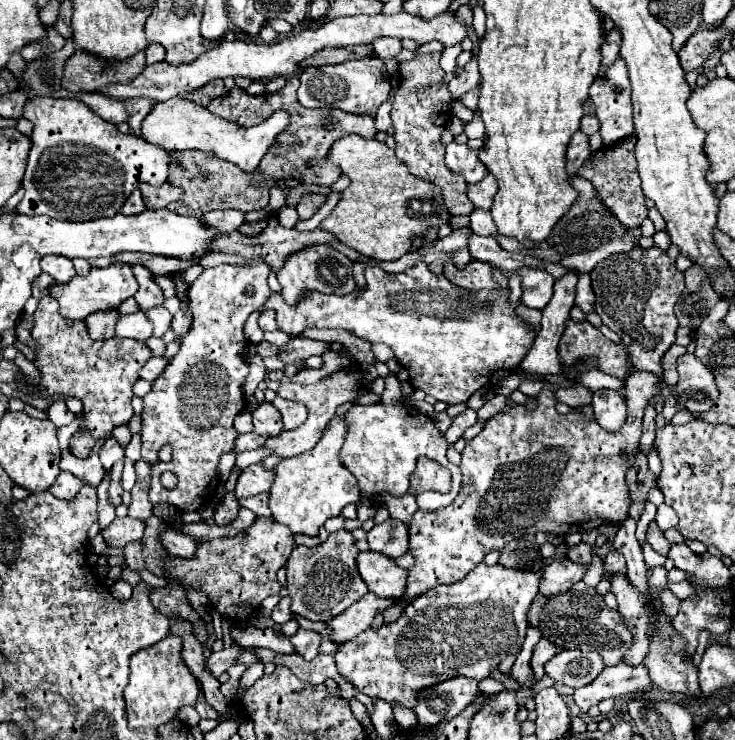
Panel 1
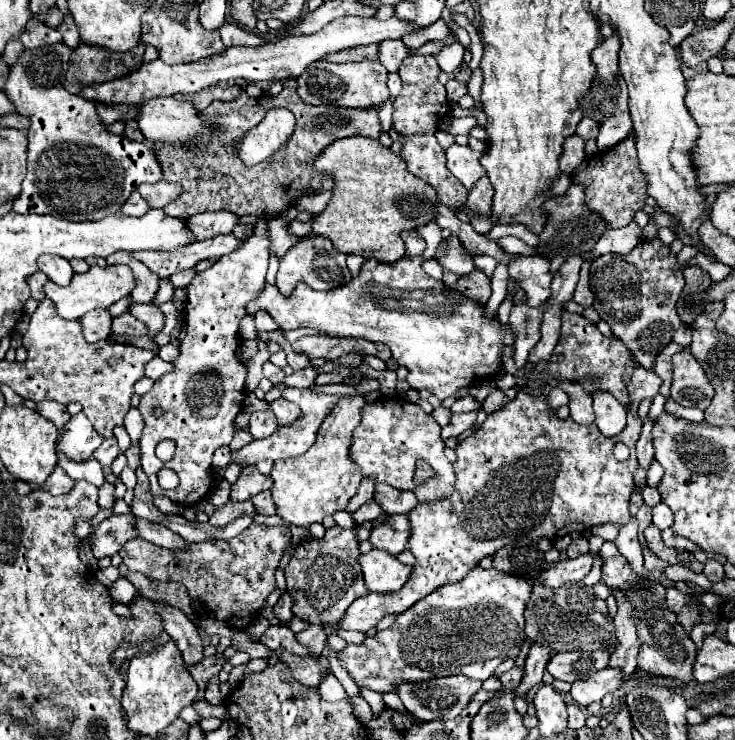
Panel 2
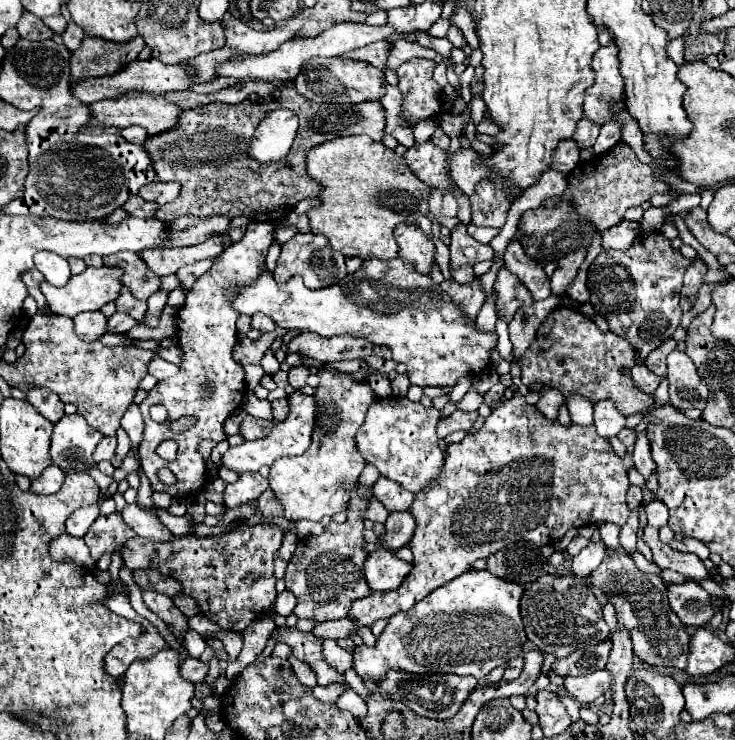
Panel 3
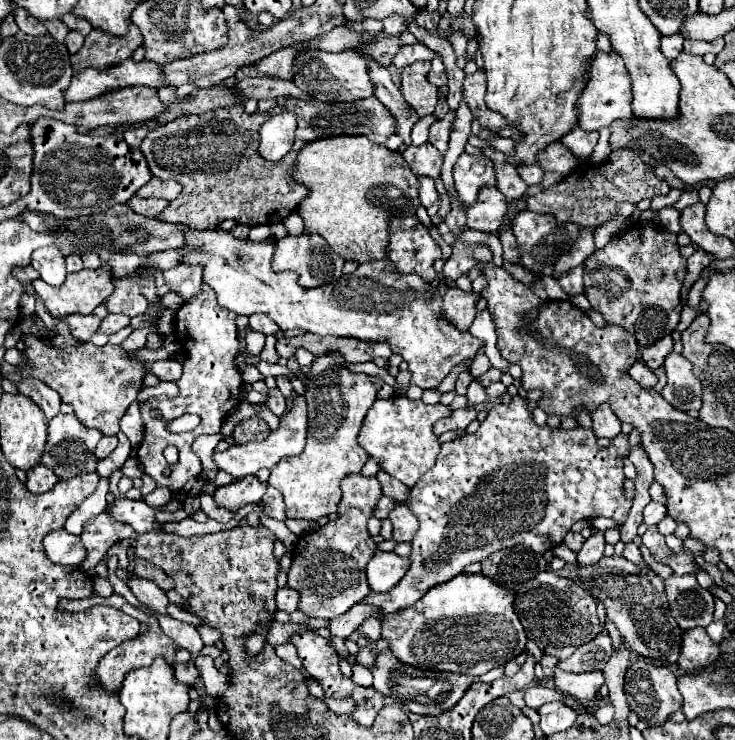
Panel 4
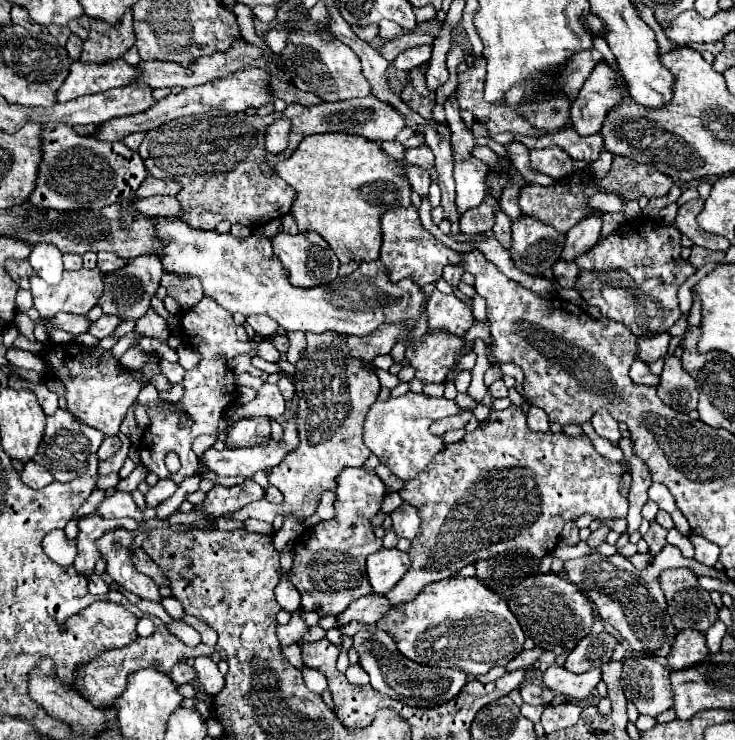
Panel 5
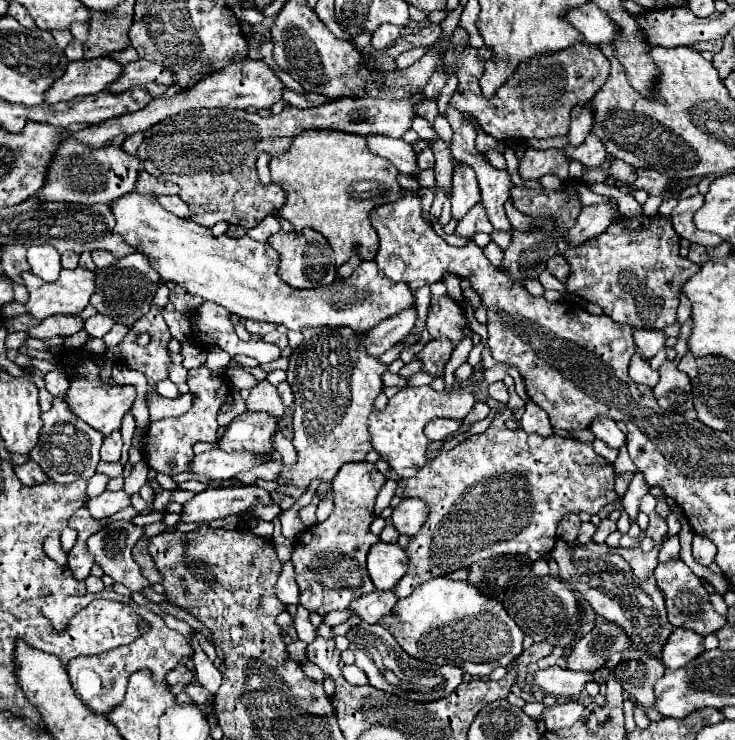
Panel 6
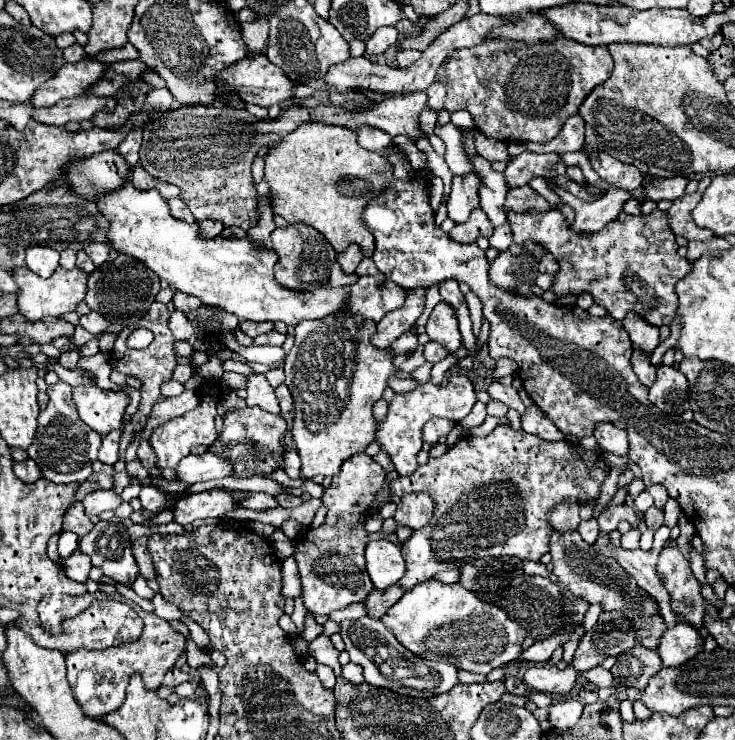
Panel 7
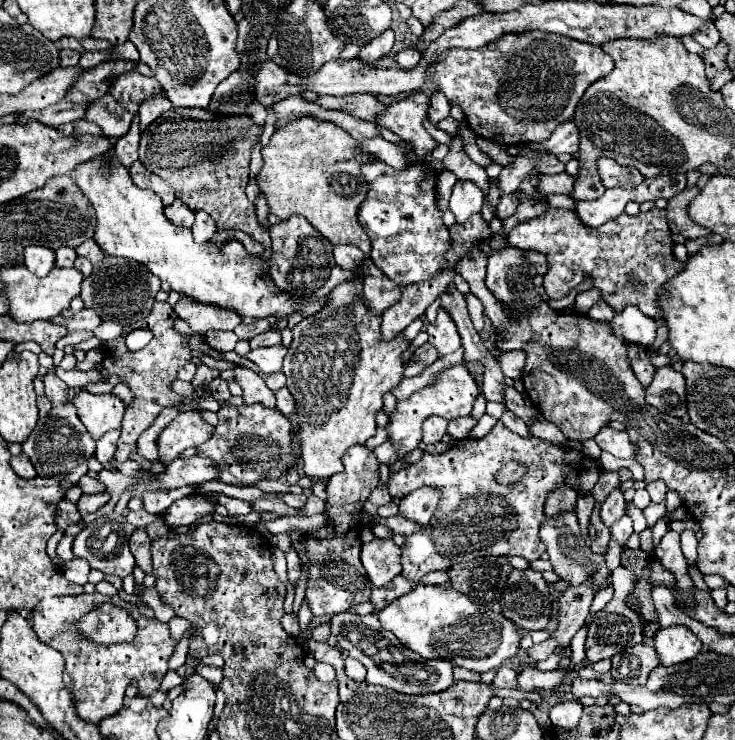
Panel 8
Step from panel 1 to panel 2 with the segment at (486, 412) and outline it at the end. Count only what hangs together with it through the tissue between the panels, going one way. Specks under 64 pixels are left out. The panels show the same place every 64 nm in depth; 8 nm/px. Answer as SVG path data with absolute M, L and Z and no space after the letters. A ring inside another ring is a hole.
M496 388L494 392L490 392L488 396L486 396L486 400L482 402L482 408L486 410L486 412L494 412L496 408L500 408L504 404L504 392L500 390L500 388Z

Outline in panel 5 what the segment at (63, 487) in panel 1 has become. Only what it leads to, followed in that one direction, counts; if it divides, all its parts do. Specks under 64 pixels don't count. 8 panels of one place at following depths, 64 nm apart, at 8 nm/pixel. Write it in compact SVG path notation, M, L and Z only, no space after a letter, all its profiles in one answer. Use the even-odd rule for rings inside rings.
M26 462L24 464L24 470L20 472L20 478L22 478L22 482L26 484L26 486L30 486L30 488L44 488L44 486L48 486L54 478L48 474L48 470L44 470L40 464L36 464L36 462Z

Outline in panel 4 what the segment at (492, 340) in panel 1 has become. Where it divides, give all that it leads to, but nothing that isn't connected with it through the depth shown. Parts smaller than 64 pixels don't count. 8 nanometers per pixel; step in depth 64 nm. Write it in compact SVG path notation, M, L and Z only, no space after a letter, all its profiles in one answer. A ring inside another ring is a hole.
M188 230L184 232L186 244L182 250L182 264L202 266L204 282L216 292L218 304L236 314L252 316L256 312L270 316L282 330L302 330L318 336L352 336L368 342L386 340L392 346L392 352L402 354L412 372L412 382L420 388L436 388L448 372L462 360L474 358L478 348L484 348L484 342L474 338L470 332L458 332L446 320L440 320L440 294L418 276L396 276L396 268L388 260L374 260L360 264L354 274L342 276L334 284L324 284L318 288L302 288L296 284L294 272L272 272L274 258L274 238L254 242L238 240L230 232L220 230Z

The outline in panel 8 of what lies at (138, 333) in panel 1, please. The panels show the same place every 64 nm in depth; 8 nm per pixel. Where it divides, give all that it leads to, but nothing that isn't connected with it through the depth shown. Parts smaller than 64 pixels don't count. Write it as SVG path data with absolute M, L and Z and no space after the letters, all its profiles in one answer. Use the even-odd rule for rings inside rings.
M88 308L76 312L74 316L66 318L66 316L56 316L50 322L56 322L60 326L64 326L68 332L80 332L80 330L94 330L102 320Z

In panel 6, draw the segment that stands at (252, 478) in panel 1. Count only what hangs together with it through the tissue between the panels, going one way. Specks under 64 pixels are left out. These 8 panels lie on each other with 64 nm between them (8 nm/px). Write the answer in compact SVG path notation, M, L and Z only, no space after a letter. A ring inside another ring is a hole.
M258 486L246 488L208 488L182 504L180 522L210 522L230 514L240 514L256 504L272 504L272 496Z

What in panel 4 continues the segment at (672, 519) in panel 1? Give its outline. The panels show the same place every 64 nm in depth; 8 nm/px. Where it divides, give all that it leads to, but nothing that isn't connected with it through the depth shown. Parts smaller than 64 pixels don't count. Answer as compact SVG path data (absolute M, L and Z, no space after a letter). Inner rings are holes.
M650 502L646 508L644 508L644 522L648 526L652 524L658 524L666 514L666 506L662 506L660 502Z

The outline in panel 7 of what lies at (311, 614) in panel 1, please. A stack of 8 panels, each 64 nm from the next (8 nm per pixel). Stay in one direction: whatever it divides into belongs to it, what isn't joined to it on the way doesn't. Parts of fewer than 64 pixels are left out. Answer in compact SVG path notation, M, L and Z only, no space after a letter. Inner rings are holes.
M358 452L346 458L340 472L332 478L322 496L322 502L328 508L324 524L320 528L308 528L298 538L294 558L302 578L302 598L304 606L314 616L330 614L334 610L346 608L352 602L364 602L372 592L374 584L370 582L364 558L364 546L368 544L364 522L368 516L366 510L370 508L374 494L380 490L384 478L384 468L366 452ZM348 566L356 566L357 571L348 574Z

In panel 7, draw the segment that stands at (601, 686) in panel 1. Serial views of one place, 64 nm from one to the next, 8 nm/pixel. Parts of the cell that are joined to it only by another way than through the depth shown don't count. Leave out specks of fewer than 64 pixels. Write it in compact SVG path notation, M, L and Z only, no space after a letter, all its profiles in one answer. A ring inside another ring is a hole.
M568 664L566 668L526 668L522 682L536 692L544 692L544 694L568 694L574 686L576 686L576 676L578 672L572 668L572 664Z

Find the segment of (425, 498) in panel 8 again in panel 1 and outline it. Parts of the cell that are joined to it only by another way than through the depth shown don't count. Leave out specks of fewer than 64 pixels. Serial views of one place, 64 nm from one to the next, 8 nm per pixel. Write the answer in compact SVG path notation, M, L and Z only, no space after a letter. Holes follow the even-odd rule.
M388 518L368 532L368 544L374 552L398 558L408 552L408 526L396 518Z

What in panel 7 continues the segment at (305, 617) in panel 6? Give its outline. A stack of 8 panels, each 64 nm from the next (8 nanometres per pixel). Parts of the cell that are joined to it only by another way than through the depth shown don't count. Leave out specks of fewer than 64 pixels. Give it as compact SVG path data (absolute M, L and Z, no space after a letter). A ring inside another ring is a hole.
M298 596L298 598L296 598L296 604L294 604L294 612L292 612L292 620L294 620L296 628L298 628L298 634L302 632L304 616L306 616L306 608L304 608L304 604L302 604L302 596Z

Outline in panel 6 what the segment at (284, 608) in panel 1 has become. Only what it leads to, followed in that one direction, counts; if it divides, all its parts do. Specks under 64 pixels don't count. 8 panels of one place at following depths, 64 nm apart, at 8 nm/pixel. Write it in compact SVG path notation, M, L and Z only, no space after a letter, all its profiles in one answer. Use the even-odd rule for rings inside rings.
M286 562L282 566L280 578L276 582L276 596L282 604L298 604L298 584L296 584L296 572L292 562Z

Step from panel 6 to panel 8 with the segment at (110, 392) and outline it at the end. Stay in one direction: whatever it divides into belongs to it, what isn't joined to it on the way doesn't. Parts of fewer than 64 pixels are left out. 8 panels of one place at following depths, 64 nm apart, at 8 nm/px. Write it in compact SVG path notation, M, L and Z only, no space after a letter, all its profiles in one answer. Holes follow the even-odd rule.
M80 390L74 398L74 406L78 410L78 418L86 426L88 434L98 440L108 430L118 430L126 404L114 394L88 394Z

